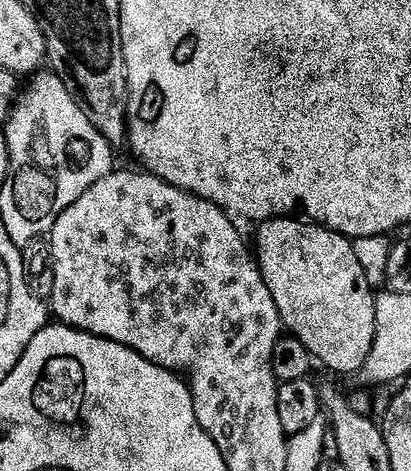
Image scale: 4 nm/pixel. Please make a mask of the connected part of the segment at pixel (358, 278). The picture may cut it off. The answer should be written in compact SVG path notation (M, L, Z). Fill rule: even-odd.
M295 219L264 220L258 225L259 237L255 244L253 240L259 272L263 275L265 286L269 286L269 294L273 294L282 327L297 337L309 349L312 357L318 363L320 360L329 371L340 372L343 376L350 372L362 373L369 350L373 350L375 337L377 305L371 293L372 281L367 279L361 262L357 262L354 243L348 237L321 224Z

